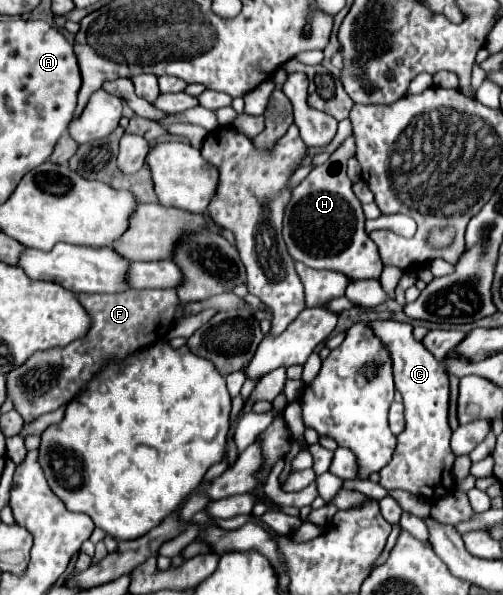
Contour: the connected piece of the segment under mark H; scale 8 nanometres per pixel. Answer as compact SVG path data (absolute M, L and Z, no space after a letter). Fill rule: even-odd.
M351 134L325 164L313 168L311 174L297 188L293 188L293 198L285 208L283 238L291 256L311 268L337 270L351 276L353 280L379 278L383 262L379 258L375 242L371 242L365 232L361 202L355 198L351 190L351 180L347 178L347 160L353 156L355 138ZM309 234L313 234L315 238L311 238Z

